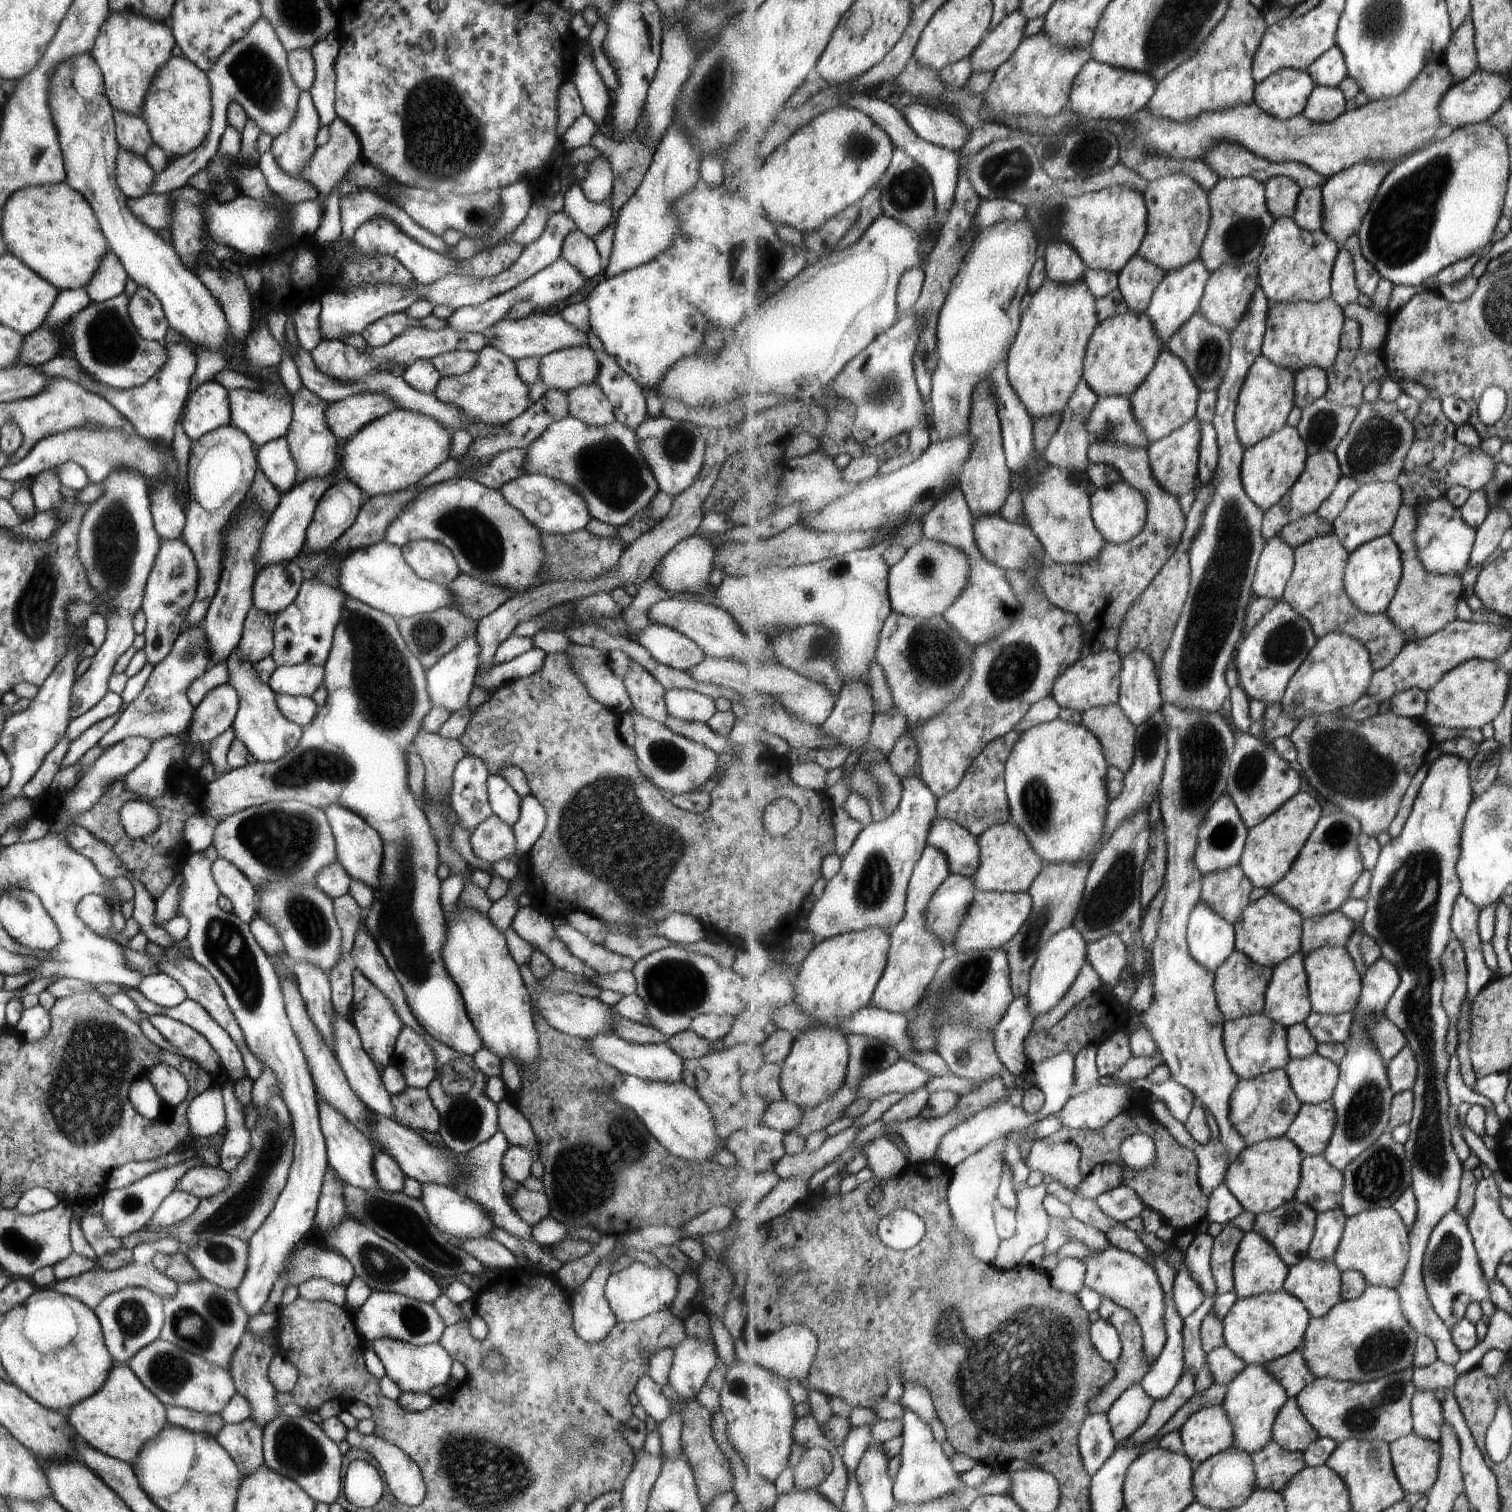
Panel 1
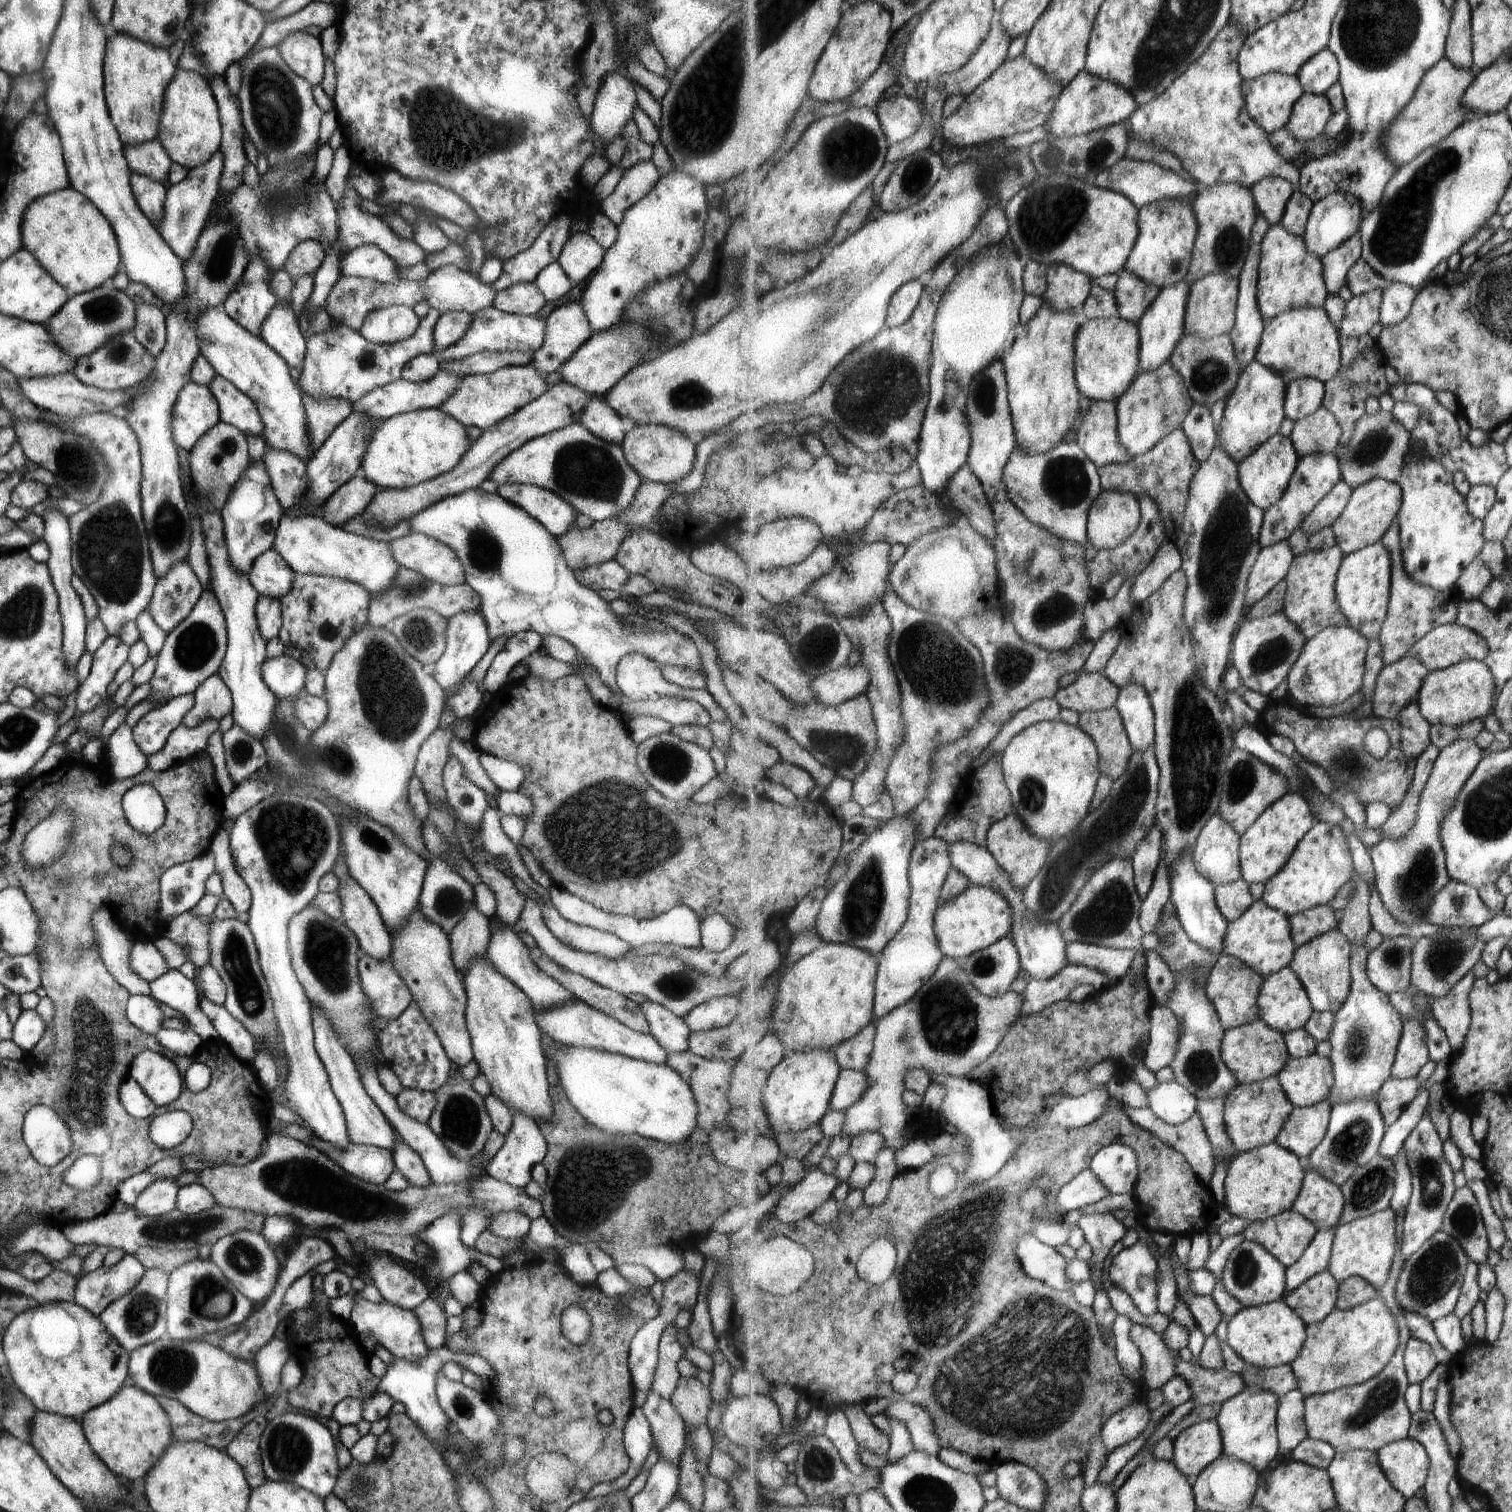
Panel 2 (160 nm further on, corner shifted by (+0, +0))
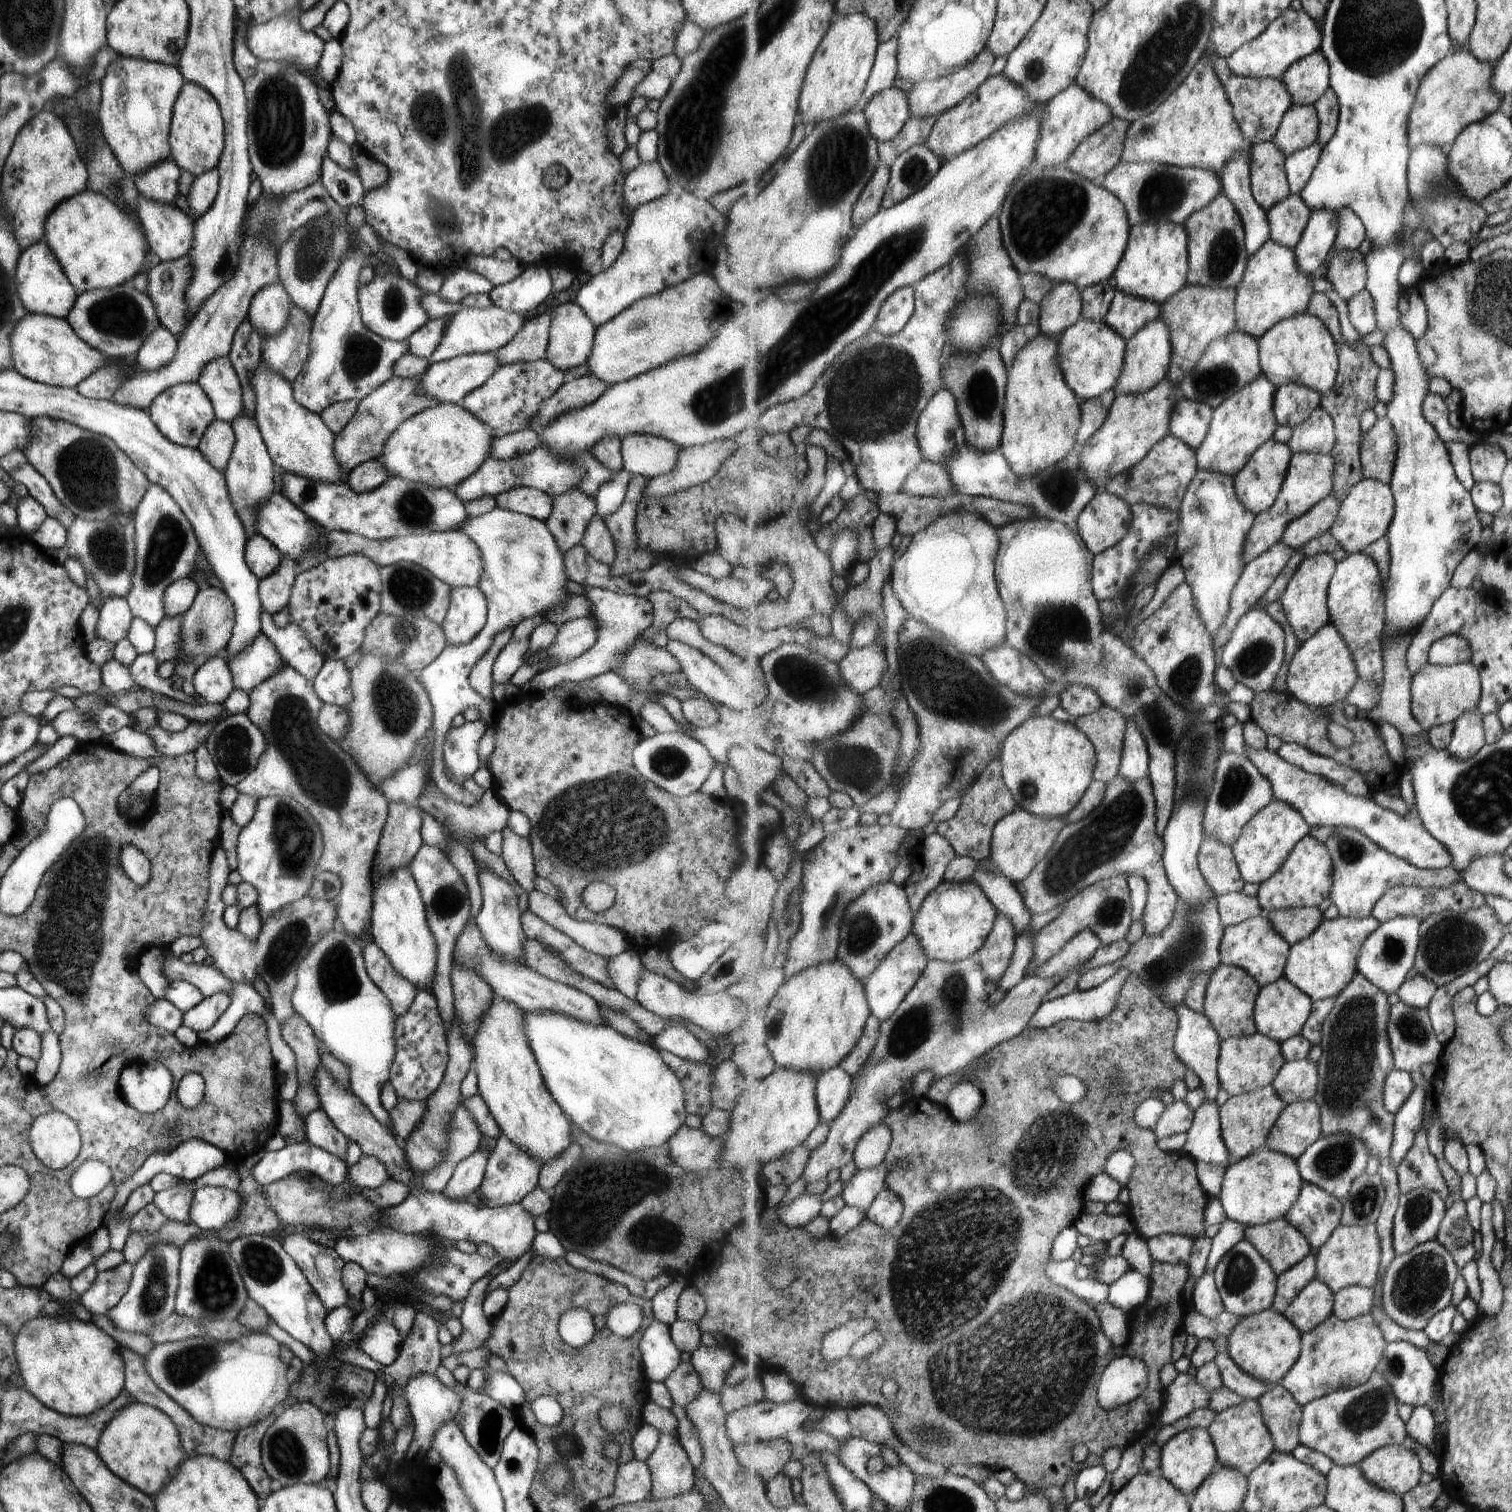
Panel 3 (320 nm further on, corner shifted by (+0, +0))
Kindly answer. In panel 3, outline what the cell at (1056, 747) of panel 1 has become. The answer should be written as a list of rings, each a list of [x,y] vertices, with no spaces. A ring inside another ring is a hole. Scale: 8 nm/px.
[[[1051,714],[1035,716],[1018,726],[1005,740],[1000,761],[1003,766],[1004,781],[1012,791],[1013,798],[1016,798],[1019,809],[1031,811],[1043,818],[1065,819],[1066,814],[1080,803],[1093,782],[1097,757],[1096,747],[1084,731],[1076,724],[1063,722]]]

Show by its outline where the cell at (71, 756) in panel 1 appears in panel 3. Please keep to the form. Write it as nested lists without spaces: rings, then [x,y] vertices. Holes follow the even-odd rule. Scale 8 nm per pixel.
[[[182,615],[163,617],[154,628],[153,656],[157,659],[158,666],[166,661],[173,661],[181,650],[180,624]]]

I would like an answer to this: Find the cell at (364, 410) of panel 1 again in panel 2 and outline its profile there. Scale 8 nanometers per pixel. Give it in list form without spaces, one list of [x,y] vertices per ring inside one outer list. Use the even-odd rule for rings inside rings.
[[[437,369],[430,379],[422,381],[408,381],[403,377],[390,382],[389,384],[373,389],[364,394],[359,400],[352,404],[352,411],[367,413],[374,420],[381,422],[387,417],[408,413],[417,409],[438,408],[438,406],[459,386],[465,375],[458,375],[454,372]]]

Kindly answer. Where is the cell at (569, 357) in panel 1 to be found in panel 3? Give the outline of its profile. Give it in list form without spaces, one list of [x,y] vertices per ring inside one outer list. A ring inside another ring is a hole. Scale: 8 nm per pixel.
[[[697,274],[676,285],[665,287],[655,294],[637,298],[619,314],[594,329],[592,347],[585,362],[588,374],[595,375],[608,386],[615,385],[677,357],[695,354],[715,336],[717,329],[722,325],[721,322],[733,316],[733,312],[737,312],[739,308],[741,304],[721,296],[721,290],[717,288],[715,280],[707,274]]]

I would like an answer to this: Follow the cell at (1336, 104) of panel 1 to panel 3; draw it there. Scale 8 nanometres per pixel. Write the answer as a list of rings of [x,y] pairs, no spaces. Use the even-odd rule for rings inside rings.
[[[1293,105],[1283,117],[1273,142],[1292,157],[1318,142],[1320,118],[1314,105]]]

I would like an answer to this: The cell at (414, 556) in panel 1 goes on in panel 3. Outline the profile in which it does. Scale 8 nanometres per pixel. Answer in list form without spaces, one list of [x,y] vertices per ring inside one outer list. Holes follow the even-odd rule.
[[[340,530],[328,531],[327,557],[340,557],[346,554],[362,554],[380,567],[399,561],[412,562],[422,566],[435,578],[451,587],[475,587],[482,571],[480,550],[463,531],[428,532],[422,535],[391,537],[384,541],[374,541],[364,536]]]

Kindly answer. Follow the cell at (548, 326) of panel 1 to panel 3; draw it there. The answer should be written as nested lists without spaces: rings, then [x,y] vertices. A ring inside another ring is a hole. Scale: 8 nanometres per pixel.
[[[467,302],[446,322],[440,341],[435,346],[436,349],[429,355],[428,362],[429,364],[438,363],[459,355],[496,351],[516,333],[516,330],[519,330],[525,321],[521,314],[493,304],[478,309],[471,302]]]

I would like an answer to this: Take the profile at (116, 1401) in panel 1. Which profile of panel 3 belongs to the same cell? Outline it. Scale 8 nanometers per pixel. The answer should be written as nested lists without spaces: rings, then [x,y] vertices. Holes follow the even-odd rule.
[[[135,1401],[115,1413],[103,1428],[94,1450],[115,1476],[151,1498],[172,1479],[186,1457],[171,1419],[160,1410]]]

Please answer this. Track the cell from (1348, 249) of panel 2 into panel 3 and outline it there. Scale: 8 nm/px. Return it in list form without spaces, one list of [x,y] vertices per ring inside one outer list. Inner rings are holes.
[[[1349,207],[1337,212],[1339,232],[1336,238],[1336,253],[1339,251],[1356,251],[1359,244],[1366,239],[1366,228],[1361,217]]]

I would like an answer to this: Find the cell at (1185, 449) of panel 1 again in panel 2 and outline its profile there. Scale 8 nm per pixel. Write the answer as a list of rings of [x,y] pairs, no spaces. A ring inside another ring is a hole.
[[[1181,428],[1174,430],[1148,453],[1126,463],[1102,466],[1098,470],[1104,490],[1131,493],[1137,498],[1142,495],[1151,497],[1159,507],[1168,538],[1175,541],[1184,521],[1190,486],[1200,466],[1200,459],[1194,454],[1191,443]]]

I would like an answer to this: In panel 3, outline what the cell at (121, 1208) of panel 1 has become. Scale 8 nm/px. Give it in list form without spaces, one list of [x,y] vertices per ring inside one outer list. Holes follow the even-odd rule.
[[[182,1179],[181,1182],[156,1192],[152,1202],[169,1222],[189,1223],[189,1207],[193,1191],[191,1180]]]

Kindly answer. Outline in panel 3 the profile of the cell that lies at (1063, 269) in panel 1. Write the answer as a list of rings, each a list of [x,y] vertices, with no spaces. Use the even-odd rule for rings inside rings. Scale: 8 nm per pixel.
[[[1058,283],[1041,301],[1040,332],[1059,338],[1082,318],[1081,288],[1071,283]]]

